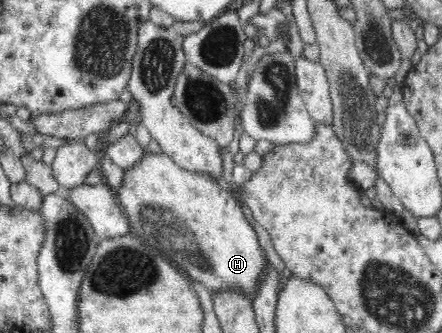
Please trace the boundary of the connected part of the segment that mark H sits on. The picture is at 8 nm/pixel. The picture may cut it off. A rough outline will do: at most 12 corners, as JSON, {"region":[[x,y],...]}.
{"region":[[146,151],[131,233],[211,293],[253,301],[268,260],[231,192]]}

